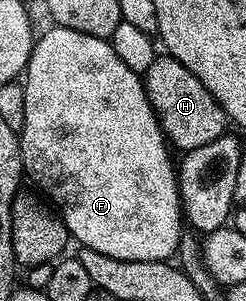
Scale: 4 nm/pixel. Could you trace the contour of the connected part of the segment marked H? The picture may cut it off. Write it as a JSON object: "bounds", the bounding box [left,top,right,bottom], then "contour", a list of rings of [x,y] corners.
{"bounds":[142,52,229,151],"contour":[[[163,52],[156,56],[142,79],[149,104],[163,129],[163,137],[176,151],[201,148],[201,144],[209,144],[209,140],[217,140],[228,133],[229,119],[221,104],[217,104],[213,92],[209,92],[209,88],[205,88],[205,84],[201,84],[201,80],[197,80],[197,76],[173,55]]]}

